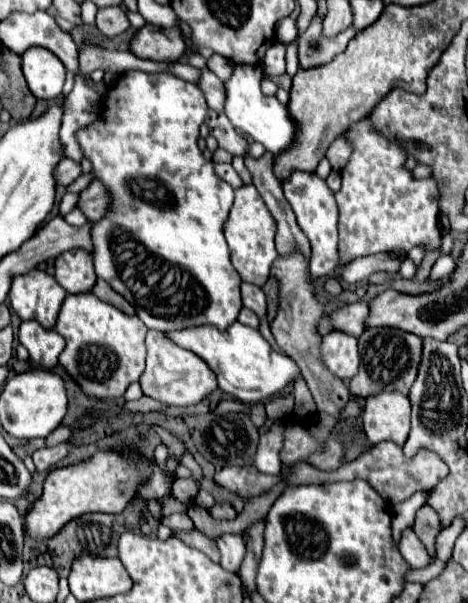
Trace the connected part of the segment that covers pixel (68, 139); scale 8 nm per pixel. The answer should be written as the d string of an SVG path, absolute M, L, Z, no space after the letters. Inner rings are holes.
M77 77L73 91L65 97L65 113L63 113L63 123L59 129L63 153L65 153L65 157L73 159L75 163L81 163L83 155L81 155L79 143L75 141L73 133L79 127L95 121L103 109L99 94L89 87L83 87L83 85L85 83L81 81L81 77Z

